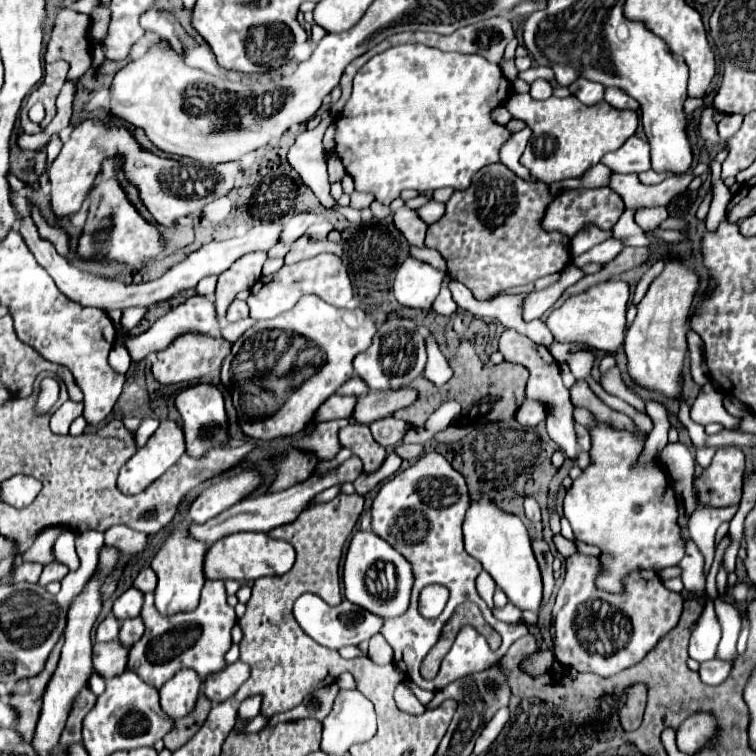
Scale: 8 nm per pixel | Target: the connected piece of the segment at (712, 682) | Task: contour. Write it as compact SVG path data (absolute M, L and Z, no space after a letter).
M719 658L709 660L709 662L701 664L701 668L699 668L699 676L701 676L701 680L703 680L705 684L709 684L709 686L717 686L717 684L725 682L727 676L731 674L731 670L733 670L733 662L735 662L735 658L731 658L731 660L719 660Z

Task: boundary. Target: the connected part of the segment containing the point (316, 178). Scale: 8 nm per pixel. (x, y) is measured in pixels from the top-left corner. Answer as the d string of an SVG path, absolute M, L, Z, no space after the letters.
M321 120L321 124L313 130L305 130L299 134L299 148L297 140L287 152L289 166L301 176L303 184L307 184L320 203L330 209L336 201L330 194L329 176L327 176L327 162L323 158L323 136L329 122Z

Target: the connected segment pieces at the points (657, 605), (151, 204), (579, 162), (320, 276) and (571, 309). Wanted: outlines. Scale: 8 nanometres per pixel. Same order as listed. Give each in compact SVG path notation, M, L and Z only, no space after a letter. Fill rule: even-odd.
M575 554L567 560L565 582L559 588L553 606L553 654L563 666L575 668L577 672L613 676L625 668L639 664L647 656L647 652L655 648L655 644L677 626L683 608L683 596L667 590L655 572L631 572L631 576L623 580L623 592L603 592L595 586L599 570L599 560L585 554ZM617 618L623 618L623 622L617 622ZM615 626L619 630L627 630L627 636L623 640L619 640L619 636L617 640L589 640L589 636L595 634L613 636Z
M86 119L73 127L69 142L63 144L59 156L49 166L51 204L55 210L55 216L63 218L63 216L69 216L71 212L77 212L81 208L81 202L85 200L85 196L93 188L93 182L95 182L97 174L101 172L101 164L105 158L119 158L121 160L125 180L131 182L139 190L141 202L145 204L145 208L151 212L151 216L161 226L171 226L171 224L175 224L177 218L183 218L199 208L199 204L201 204L199 200L179 198L161 186L159 176L173 170L175 166L179 166L177 160L155 156L153 152L143 148L125 126L98 126L92 119Z
M511 94L505 108L511 112L513 118L521 118L533 130L533 138L529 140L521 164L529 170L529 174L545 184L561 182L567 178L581 178L591 166L599 164L599 160L625 144L637 130L639 118L633 110L617 110L611 108L607 102L585 106L579 104L575 96L569 98L555 98L549 100L533 100L529 94Z
M322 253L311 260L303 260L293 266L283 266L273 276L261 276L259 282L255 282L255 286L251 288L251 294L247 298L247 304L251 308L251 318L253 320L275 318L281 312L291 310L297 304L297 300L305 294L315 294L327 304L343 308L353 298L353 288L351 288L351 276L342 260L334 254Z
M613 278L613 280L591 286L587 292L579 296L569 298L563 304L563 308L557 308L553 316L547 318L545 326L551 330L557 342L585 344L593 350L615 354L623 348L623 340L627 332L627 320L625 320L627 302L629 302L629 286L623 280Z

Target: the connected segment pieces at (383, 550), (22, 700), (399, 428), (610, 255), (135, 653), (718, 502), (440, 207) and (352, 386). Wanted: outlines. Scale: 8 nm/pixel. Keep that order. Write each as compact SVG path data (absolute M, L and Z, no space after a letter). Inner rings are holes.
M355 532L351 538L345 564L343 564L343 586L345 586L345 598L351 604L357 604L361 608L367 608L369 612L381 616L383 620L401 616L407 610L409 598L411 598L411 564L407 564L405 556L401 556L393 546L389 546L385 540L381 540L373 532ZM393 570L395 574L395 588L391 588L391 578L387 572Z
M63 640L53 648L45 670L35 676L35 678L27 678L23 680L25 686L21 686L13 698L11 698L11 706L17 708L19 712L19 720L13 726L27 742L33 740L33 732L35 732L35 724L39 720L39 708L41 708L41 698L43 698L43 688L47 688L47 680L51 680L51 672L55 672L55 664L59 662L59 652L61 652Z
M383 418L383 420L373 422L369 428L371 428L371 434L373 434L377 444L381 444L383 448L393 448L411 430L411 424L405 422L405 420Z
M609 239L594 246L586 253L573 257L575 266L581 268L588 263L603 265L613 260L624 248L623 243L616 239Z
M207 580L201 590L199 606L191 612L179 612L175 616L159 616L155 602L155 594L145 594L145 604L141 610L141 618L145 622L145 634L139 642L133 644L129 652L129 670L137 672L141 680L159 690L171 676L175 676L183 668L191 668L205 682L207 676L221 672L227 668L225 654L231 648L231 628L235 624L235 610L227 604L225 580Z
M735 446L719 448L711 466L695 476L693 486L703 506L721 508L741 502L745 456Z
M431 200L427 206L423 206L423 208L419 210L421 218L423 218L427 224L435 224L437 220L441 220L443 212L445 212L445 204L439 204L439 202L435 202L435 200Z
M353 376L349 382L345 382L339 390L339 394L347 394L347 396L361 396L367 392L367 386L363 384L363 380L359 380L357 376Z

